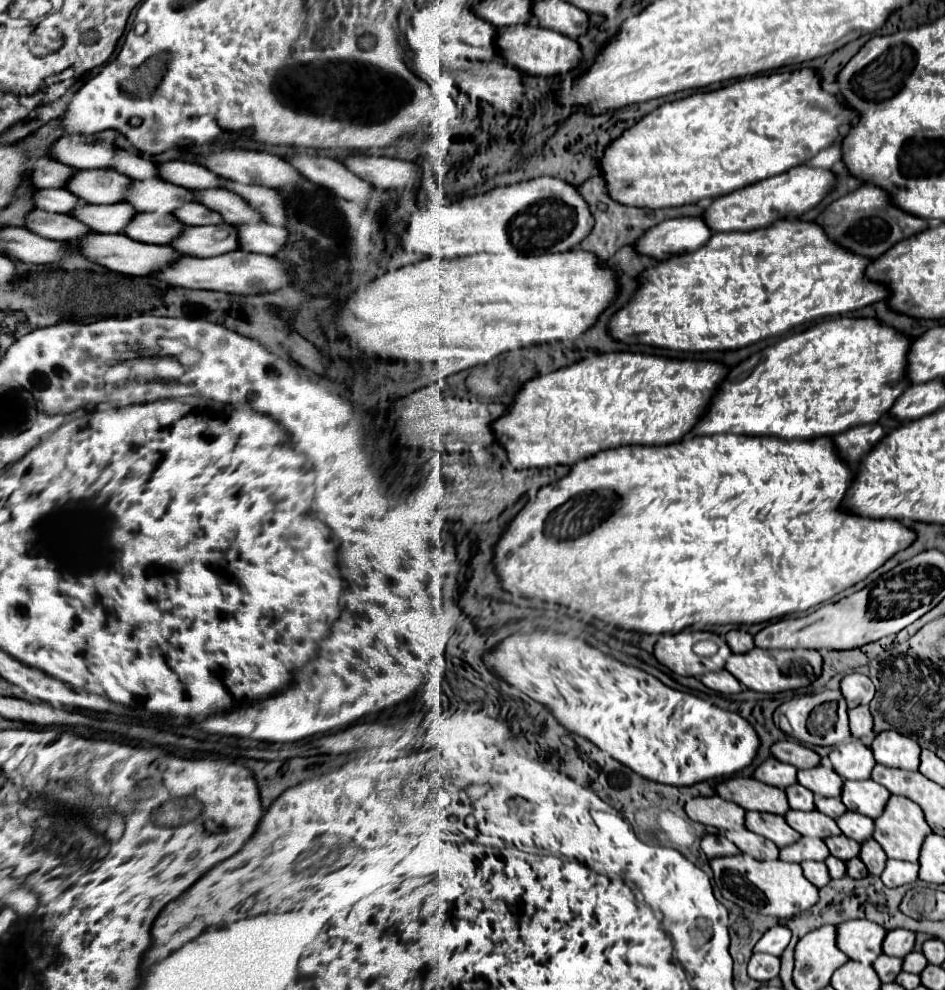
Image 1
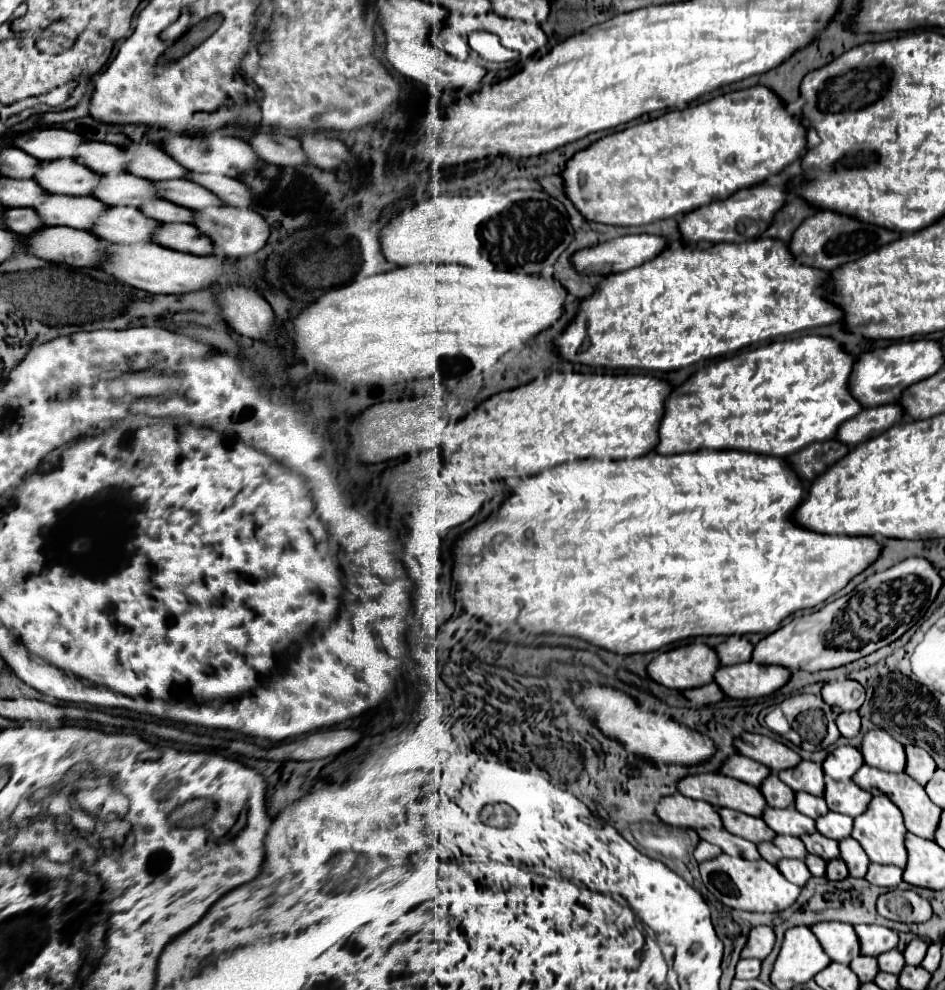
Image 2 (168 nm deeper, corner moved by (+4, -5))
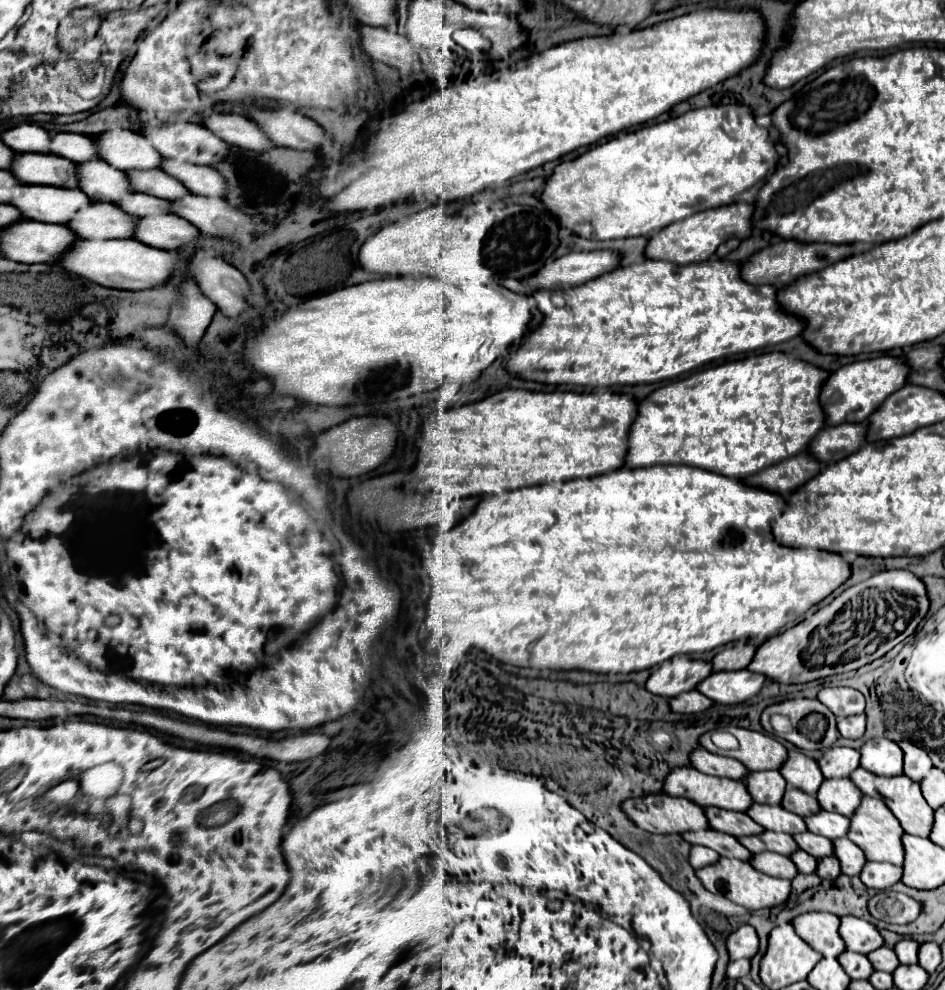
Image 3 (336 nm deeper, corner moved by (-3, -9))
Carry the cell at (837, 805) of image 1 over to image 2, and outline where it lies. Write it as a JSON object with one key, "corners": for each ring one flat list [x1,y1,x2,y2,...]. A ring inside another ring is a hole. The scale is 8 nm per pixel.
{"corners":[[797,792,795,794,795,808,801,814,805,814,805,816,809,816,813,820,821,818,821,816,825,816,829,812,829,808,827,808,823,798,817,798,817,796,811,796,811,794,805,794,805,792]]}

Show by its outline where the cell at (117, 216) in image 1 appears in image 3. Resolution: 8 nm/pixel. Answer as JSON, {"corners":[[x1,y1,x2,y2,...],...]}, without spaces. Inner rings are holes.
{"corners":[[22,184,14,190,12,198,12,206,16,206,24,218,50,224,64,224,80,206,88,202,88,196,84,196,78,188,40,184]]}

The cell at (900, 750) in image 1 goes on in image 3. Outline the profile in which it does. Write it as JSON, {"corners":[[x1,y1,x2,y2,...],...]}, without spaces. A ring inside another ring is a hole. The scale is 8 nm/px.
{"corners":[[872,738,860,748,860,766,878,776,902,774,902,750,888,738]]}

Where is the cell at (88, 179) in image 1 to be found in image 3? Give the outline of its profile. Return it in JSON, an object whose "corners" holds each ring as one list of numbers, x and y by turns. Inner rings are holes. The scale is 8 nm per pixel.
{"corners":[[40,152,16,154,10,172,24,184,46,184,62,188,78,186,74,164,54,154,40,154]]}

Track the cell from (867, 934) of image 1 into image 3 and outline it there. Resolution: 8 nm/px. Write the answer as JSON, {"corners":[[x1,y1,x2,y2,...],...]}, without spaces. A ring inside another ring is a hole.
{"corners":[[808,912,792,920,796,934,804,938,804,942,810,944,816,952,828,958,836,958,840,952,844,952,844,944,840,940,840,934,836,932,836,924,840,924,840,918,828,912]]}

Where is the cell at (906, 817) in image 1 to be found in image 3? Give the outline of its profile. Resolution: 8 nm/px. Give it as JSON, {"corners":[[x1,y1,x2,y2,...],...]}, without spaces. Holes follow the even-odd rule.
{"corners":[[862,796,860,806,856,808,856,812,850,818,848,838,862,848,862,852,866,854,868,860,874,860,874,862,890,862,890,864,902,866,902,862,904,862,902,834,904,834,902,826,898,824,896,816,892,816,892,812,888,812,888,808,886,808,886,804,882,800,870,798,870,796]]}

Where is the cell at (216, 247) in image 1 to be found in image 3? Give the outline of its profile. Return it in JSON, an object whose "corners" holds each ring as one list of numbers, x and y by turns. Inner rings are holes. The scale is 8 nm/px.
{"corners":[[176,214,144,216,134,220,134,238,146,246,160,250,178,250,196,242,198,230]]}

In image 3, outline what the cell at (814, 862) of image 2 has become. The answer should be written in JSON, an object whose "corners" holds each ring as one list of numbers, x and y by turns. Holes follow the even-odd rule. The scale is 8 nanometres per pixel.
{"corners":[[796,850,790,860,796,864,798,872,804,872,804,874,812,874,816,870,816,858,814,856,808,856,804,850]]}

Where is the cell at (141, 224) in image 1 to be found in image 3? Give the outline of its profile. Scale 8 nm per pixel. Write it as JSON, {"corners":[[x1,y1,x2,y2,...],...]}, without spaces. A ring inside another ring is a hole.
{"corners":[[90,202,84,208,80,208,66,226,78,236,78,238,132,238,132,220,126,212,120,212,114,204,104,202]]}

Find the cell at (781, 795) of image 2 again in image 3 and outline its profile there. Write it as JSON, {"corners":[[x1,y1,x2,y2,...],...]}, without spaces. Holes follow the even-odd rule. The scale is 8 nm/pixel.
{"corners":[[776,770,748,772,742,782,744,782,750,798,758,804,778,806,784,796,784,790,786,790,784,778,780,774,776,774]]}

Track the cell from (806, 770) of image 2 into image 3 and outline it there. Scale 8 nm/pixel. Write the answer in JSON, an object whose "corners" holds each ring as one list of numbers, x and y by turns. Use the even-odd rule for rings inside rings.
{"corners":[[788,750,788,756,778,772,784,776,788,788,798,788,806,794,814,794,824,780,818,764,800,750]]}

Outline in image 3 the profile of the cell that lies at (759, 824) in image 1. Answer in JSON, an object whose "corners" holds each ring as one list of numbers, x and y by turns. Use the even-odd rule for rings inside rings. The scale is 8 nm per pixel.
{"corners":[[712,806,702,808,702,810,704,810,704,816,708,820,708,826,718,830,718,832,726,832,726,834,732,834,736,838,764,832,764,828,760,824,756,824,752,818,748,818,744,812,724,812,724,810,712,808]]}

